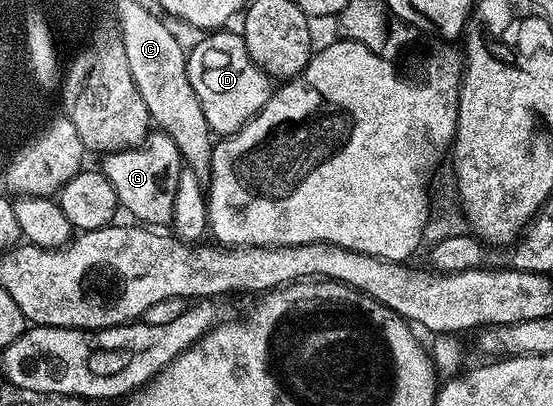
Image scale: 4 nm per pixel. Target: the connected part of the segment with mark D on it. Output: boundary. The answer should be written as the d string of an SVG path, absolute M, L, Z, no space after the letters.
M213 30L187 52L186 74L202 106L207 126L218 137L239 131L273 97L274 81L247 54L245 38L240 31Z

